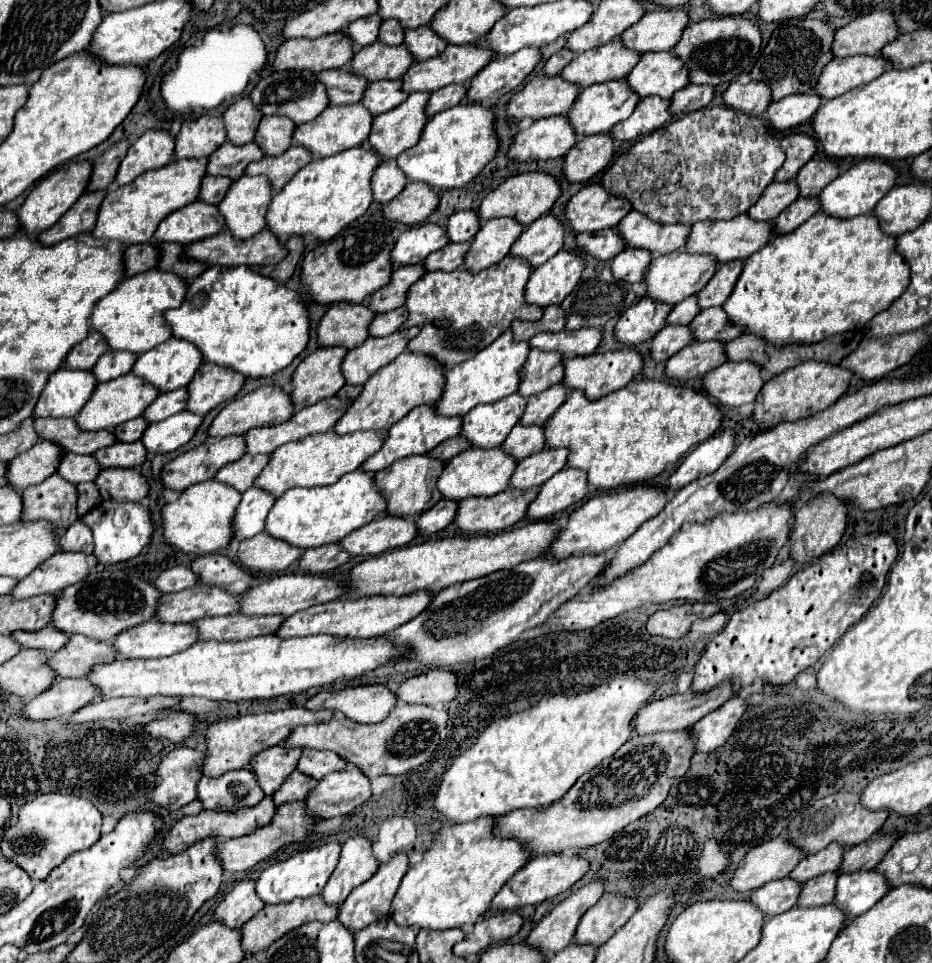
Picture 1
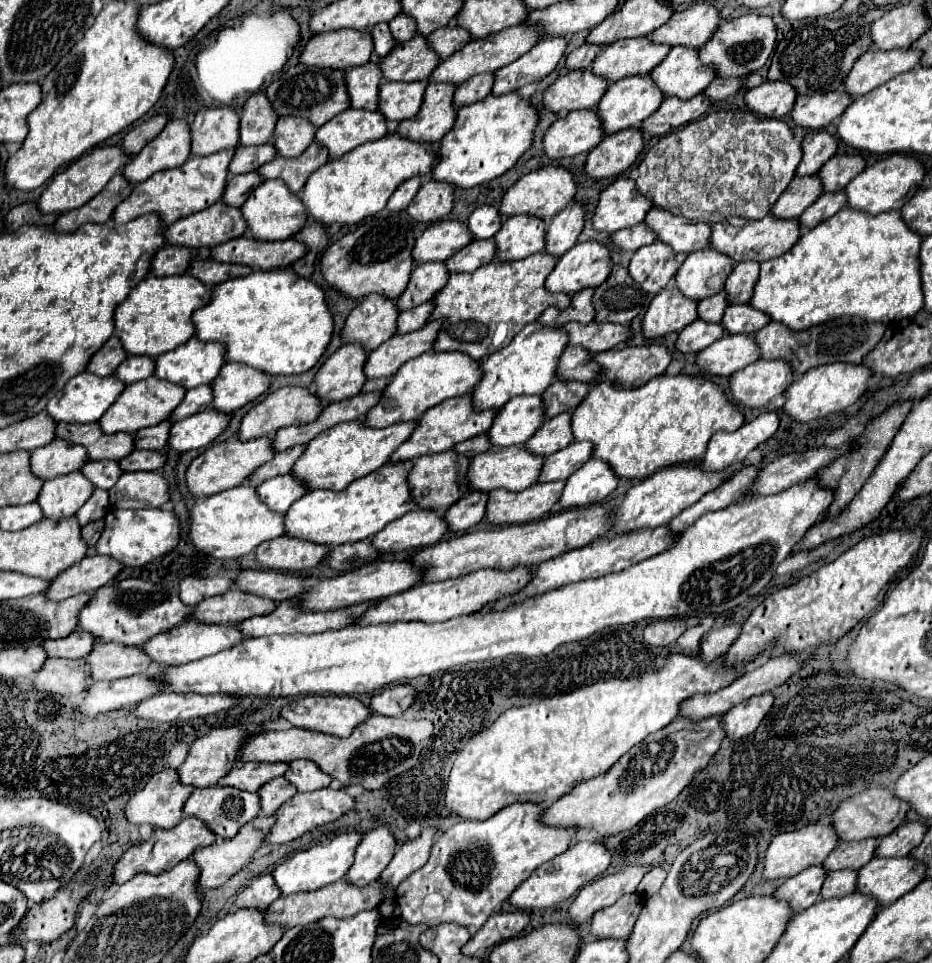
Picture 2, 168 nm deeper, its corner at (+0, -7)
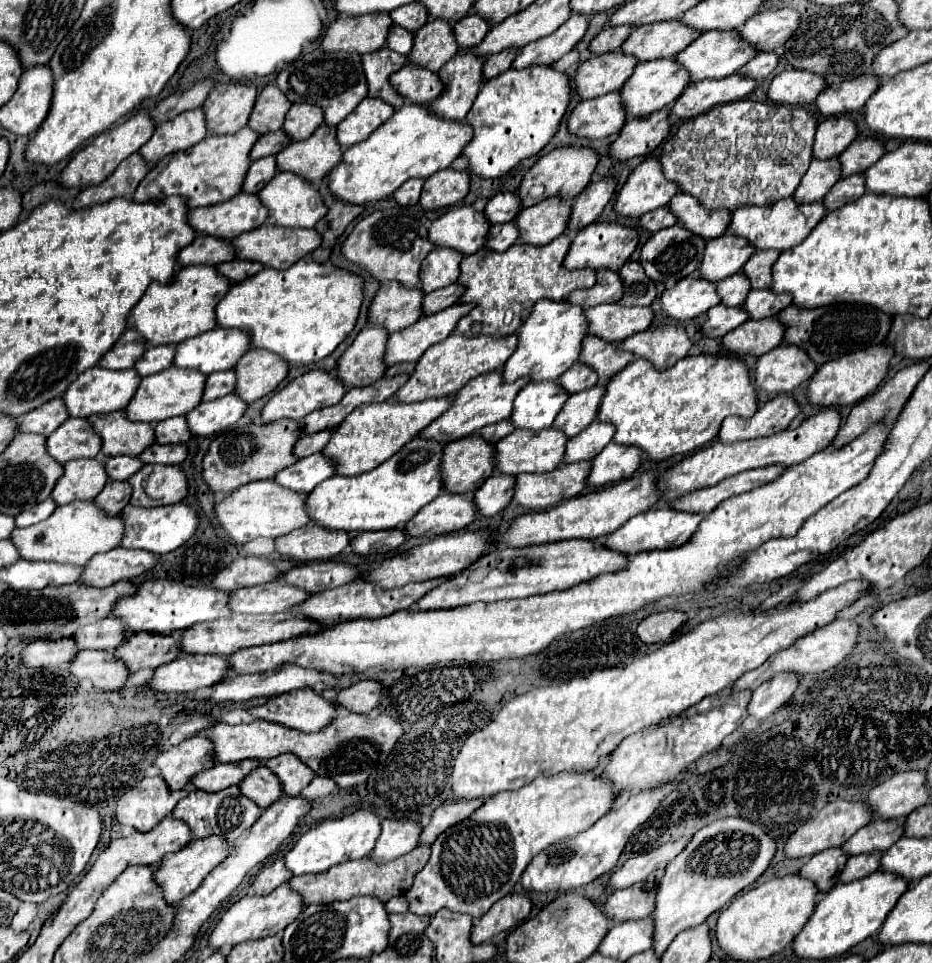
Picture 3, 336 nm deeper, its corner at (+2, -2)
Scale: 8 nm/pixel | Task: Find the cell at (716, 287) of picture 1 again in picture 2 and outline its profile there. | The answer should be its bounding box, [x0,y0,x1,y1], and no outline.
[726,262,760,304]

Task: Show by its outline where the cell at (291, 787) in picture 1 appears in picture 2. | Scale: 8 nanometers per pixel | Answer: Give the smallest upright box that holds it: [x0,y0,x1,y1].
[258,778,296,816]

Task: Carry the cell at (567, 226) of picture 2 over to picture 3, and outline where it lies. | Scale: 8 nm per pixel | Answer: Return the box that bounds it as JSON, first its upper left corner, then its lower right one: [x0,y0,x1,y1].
[564,177,616,237]

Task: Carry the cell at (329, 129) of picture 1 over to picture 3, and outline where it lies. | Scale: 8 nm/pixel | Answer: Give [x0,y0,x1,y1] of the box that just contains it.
[336,97,392,149]

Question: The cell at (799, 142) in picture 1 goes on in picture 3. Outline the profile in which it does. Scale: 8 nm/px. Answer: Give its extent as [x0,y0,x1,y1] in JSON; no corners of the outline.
[814,117,856,159]

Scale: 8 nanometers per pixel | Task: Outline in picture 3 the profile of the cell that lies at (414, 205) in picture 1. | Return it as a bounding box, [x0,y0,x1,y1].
[420,169,470,211]

